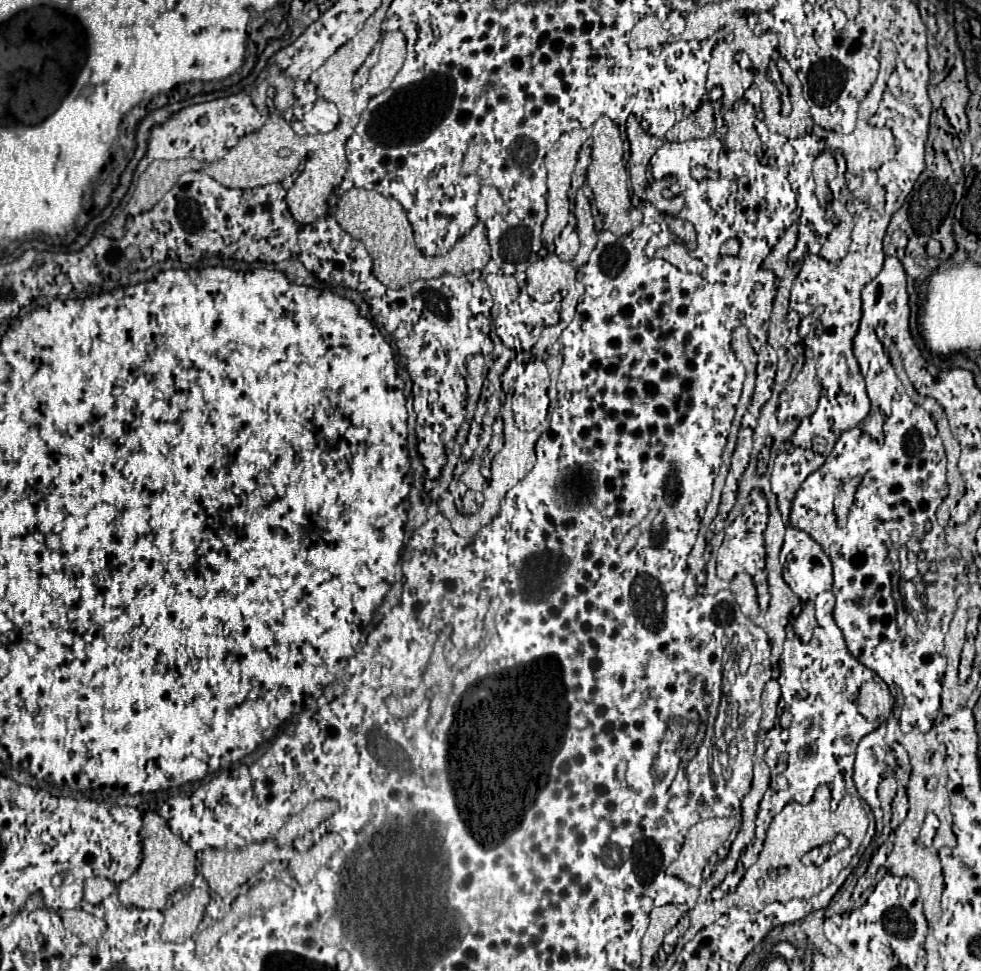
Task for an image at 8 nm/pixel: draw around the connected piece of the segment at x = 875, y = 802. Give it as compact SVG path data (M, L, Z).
M886 722L882 723L873 732L869 732L867 736L861 738L856 750L853 780L859 796L871 806L873 816L875 816L875 836L881 833L887 833L884 820L891 819L891 811L881 810L881 802L879 802L878 786L883 780L885 774L885 757L888 751L891 751L888 746L885 746Z

